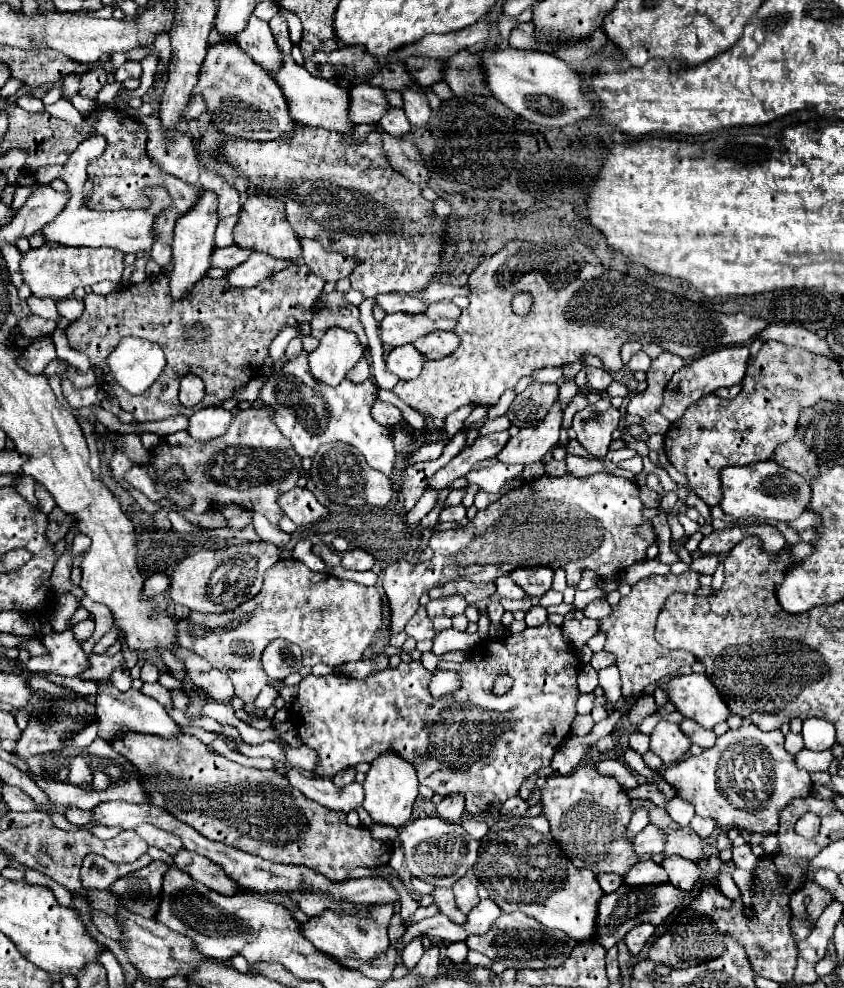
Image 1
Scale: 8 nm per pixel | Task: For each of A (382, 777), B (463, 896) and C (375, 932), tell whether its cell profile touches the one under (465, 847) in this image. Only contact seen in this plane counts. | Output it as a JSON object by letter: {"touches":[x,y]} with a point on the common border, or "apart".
{"A":{"touches":[406,824]},"B":{"touches":[462,876]},"C":"apart"}

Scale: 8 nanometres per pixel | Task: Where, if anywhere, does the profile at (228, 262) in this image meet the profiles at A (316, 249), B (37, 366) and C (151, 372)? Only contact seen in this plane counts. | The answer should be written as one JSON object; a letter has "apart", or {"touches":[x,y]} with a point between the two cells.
{"A":"apart","B":"apart","C":"apart"}

